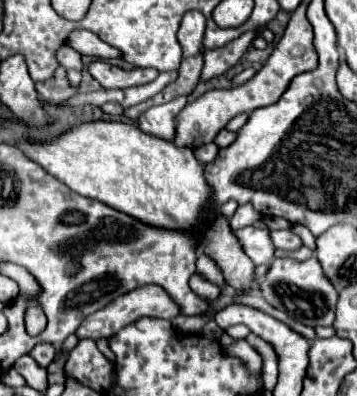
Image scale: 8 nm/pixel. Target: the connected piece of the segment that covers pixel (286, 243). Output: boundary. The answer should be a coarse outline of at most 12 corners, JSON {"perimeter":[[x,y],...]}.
{"perimeter":[[269,230],[275,248],[295,250],[299,236],[289,230]]}

